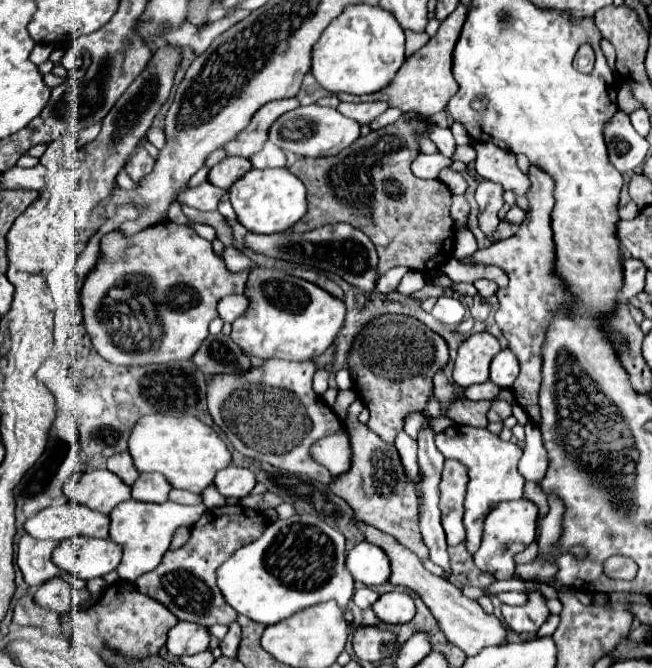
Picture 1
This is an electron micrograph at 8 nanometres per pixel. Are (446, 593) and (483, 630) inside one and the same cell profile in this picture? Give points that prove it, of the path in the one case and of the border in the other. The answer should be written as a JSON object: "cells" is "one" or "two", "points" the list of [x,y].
{"cells":"one","points":[[471,620]]}

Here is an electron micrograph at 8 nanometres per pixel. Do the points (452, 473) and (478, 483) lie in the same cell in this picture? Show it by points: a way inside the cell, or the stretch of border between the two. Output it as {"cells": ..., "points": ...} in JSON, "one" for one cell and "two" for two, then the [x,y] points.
{"cells":"two","points":[[446,459],[461,463],[462,467],[466,468],[466,475],[469,477],[466,485],[466,498],[464,499],[465,513],[463,522],[466,537]]}

